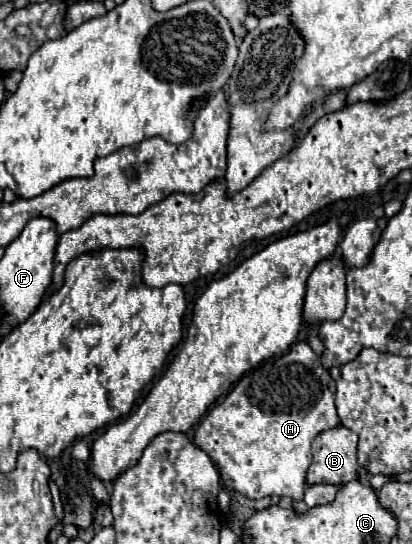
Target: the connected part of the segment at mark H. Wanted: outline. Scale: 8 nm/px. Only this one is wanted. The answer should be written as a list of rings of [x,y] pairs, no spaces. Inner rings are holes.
[[[297,342],[287,354],[267,360],[245,374],[227,394],[227,398],[217,404],[199,424],[193,444],[207,452],[213,464],[217,464],[221,482],[227,490],[239,492],[251,500],[265,496],[287,496],[291,500],[301,500],[305,492],[305,472],[311,464],[311,442],[317,434],[335,426],[339,426],[335,410],[335,382],[321,366],[319,356],[309,348],[309,344]]]

